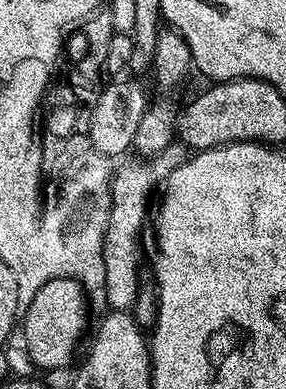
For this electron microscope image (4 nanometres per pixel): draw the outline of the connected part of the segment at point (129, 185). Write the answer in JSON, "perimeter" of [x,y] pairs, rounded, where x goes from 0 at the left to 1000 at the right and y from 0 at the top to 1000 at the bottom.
{"perimeter":[[[605,365],[584,383],[549,398],[524,437],[483,437],[462,422],[416,424],[416,442],[388,468],[388,537],[374,560],[374,586],[353,620],[360,681],[371,692],[378,784],[409,799],[465,794],[483,761],[483,694],[497,674],[497,643],[479,612],[510,560],[510,535],[524,494],[584,463],[587,452],[650,406],[643,375]]]}

